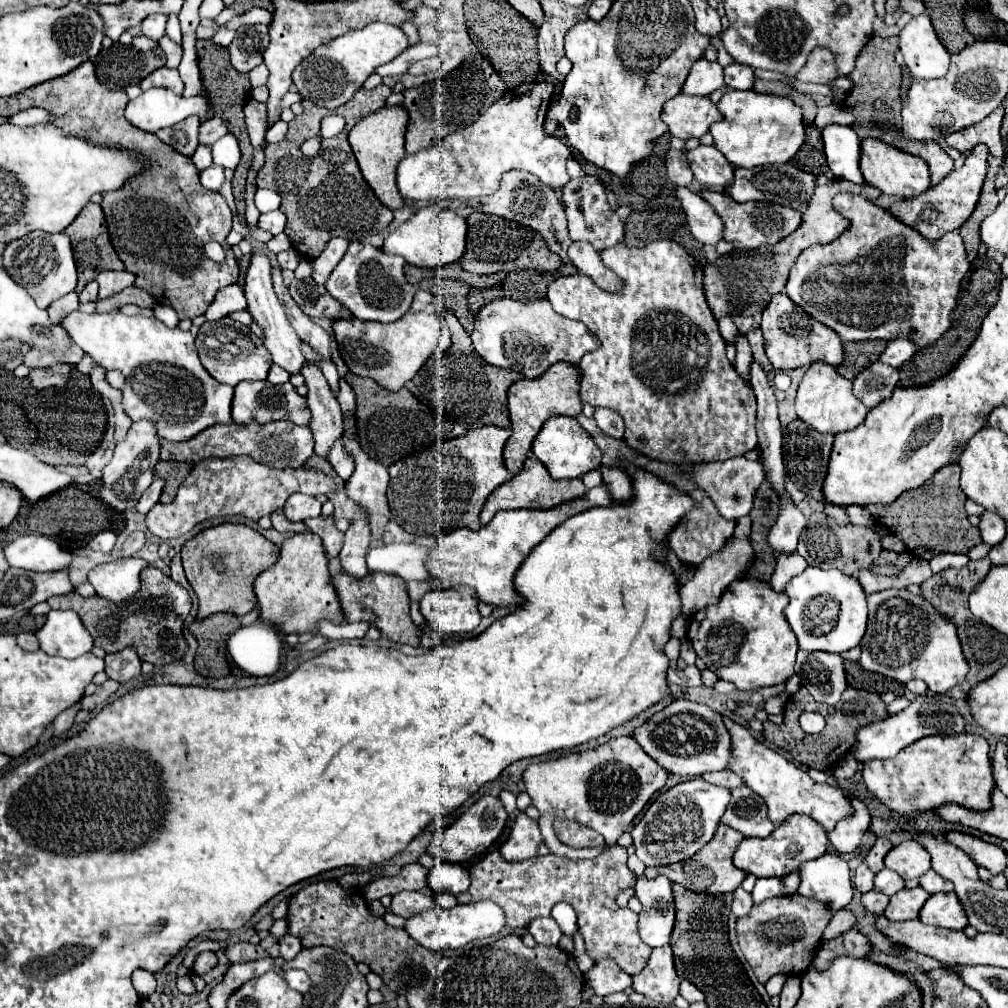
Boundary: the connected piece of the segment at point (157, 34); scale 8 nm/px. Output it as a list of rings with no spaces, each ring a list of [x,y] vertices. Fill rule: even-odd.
[[[154,14],[154,16],[148,16],[144,18],[144,22],[140,24],[142,28],[142,34],[150,40],[160,40],[166,32],[166,16],[164,14]]]

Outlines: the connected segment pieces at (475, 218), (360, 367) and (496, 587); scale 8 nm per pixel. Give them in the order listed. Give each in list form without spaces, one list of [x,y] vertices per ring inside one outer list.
[[[474,212],[466,220],[468,220],[468,244],[464,256],[460,258],[460,264],[466,272],[496,274],[496,272],[512,272],[526,268],[552,272],[558,270],[562,264],[560,256],[550,252],[546,242],[532,228],[520,226],[518,222],[504,222],[504,218],[494,218],[484,212]]]
[[[408,312],[396,322],[360,322],[358,318],[336,320],[332,324],[338,350],[346,366],[356,376],[368,376],[382,388],[398,392],[408,380],[416,376],[422,364],[434,354],[438,346],[438,314],[436,312]]]
[[[606,484],[588,490],[582,498],[574,498],[550,510],[504,510],[498,512],[492,522],[482,526],[478,532],[460,528],[456,532],[440,538],[438,548],[432,550],[428,560],[430,574],[440,582],[440,588],[472,586],[478,600],[492,606],[520,606],[524,598],[514,588],[514,576],[522,562],[528,558],[534,546],[538,546],[556,526],[560,526],[570,516],[576,516],[594,506],[614,504]]]

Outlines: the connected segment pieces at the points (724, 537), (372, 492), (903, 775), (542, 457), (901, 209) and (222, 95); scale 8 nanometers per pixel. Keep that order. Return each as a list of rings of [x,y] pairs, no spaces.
[[[692,490],[690,496],[694,500],[692,510],[676,524],[676,528],[668,534],[666,540],[668,540],[668,546],[680,558],[682,564],[696,568],[704,558],[708,558],[708,554],[714,554],[716,550],[720,550],[732,538],[736,522],[726,520],[726,518],[720,520],[720,512],[714,506],[714,502],[702,490]]]
[[[356,426],[352,428],[346,428],[344,434],[342,434],[342,444],[344,444],[344,452],[354,460],[354,472],[352,476],[346,480],[344,484],[344,492],[350,500],[354,500],[358,506],[366,508],[370,512],[370,526],[372,526],[372,538],[380,540],[382,538],[382,532],[384,532],[384,526],[386,522],[390,520],[390,508],[388,508],[388,502],[386,502],[386,488],[388,488],[388,468],[380,462],[376,462],[374,458],[370,458],[368,454],[364,454],[364,450],[360,448],[358,444],[358,430]]]
[[[978,734],[958,736],[928,736],[906,746],[896,758],[868,760],[862,768],[862,778],[868,792],[872,792],[882,804],[898,814],[922,814],[934,812],[944,804],[958,804],[968,810],[984,812],[992,808],[992,764],[986,738]]]
[[[552,416],[550,420],[546,420],[532,444],[532,452],[548,468],[552,478],[580,478],[586,472],[600,468],[602,464],[600,448],[596,446],[592,436],[576,422],[576,418],[570,416]]]
[[[978,144],[966,156],[964,164],[952,170],[940,184],[930,186],[930,190],[926,190],[920,196],[914,196],[902,202],[894,202],[892,206],[888,206],[888,212],[896,216],[900,222],[904,222],[906,226],[916,228],[928,240],[938,240],[946,232],[958,230],[968,220],[968,216],[974,212],[974,206],[978,202],[982,182],[986,178],[986,156],[988,156],[988,148],[984,144]]]
[[[198,40],[196,44],[196,50],[198,50],[198,60],[200,60],[200,72],[202,72],[202,84],[204,84],[204,90],[206,94],[210,96],[212,100],[212,106],[216,110],[216,116],[222,116],[226,122],[228,122],[228,130],[238,138],[240,142],[240,148],[242,148],[242,160],[234,172],[234,178],[232,178],[232,190],[234,190],[234,198],[236,198],[236,210],[238,210],[238,216],[242,222],[244,220],[244,184],[246,184],[246,174],[250,170],[250,164],[252,164],[252,154],[254,154],[254,148],[250,144],[250,138],[248,138],[248,132],[246,132],[246,124],[244,124],[244,104],[248,100],[248,90],[250,90],[250,80],[248,80],[248,74],[240,74],[238,70],[232,68],[230,64],[230,54],[224,46],[218,46],[210,40]]]

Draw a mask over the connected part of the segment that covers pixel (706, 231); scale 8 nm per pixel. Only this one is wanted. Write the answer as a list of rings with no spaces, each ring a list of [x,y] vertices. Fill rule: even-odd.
[[[684,186],[676,188],[676,196],[682,202],[682,208],[688,216],[688,226],[692,236],[702,244],[716,246],[716,242],[722,240],[724,224],[722,224],[722,218],[714,212],[714,208],[708,206],[704,198],[700,198],[698,194],[690,192]]]

